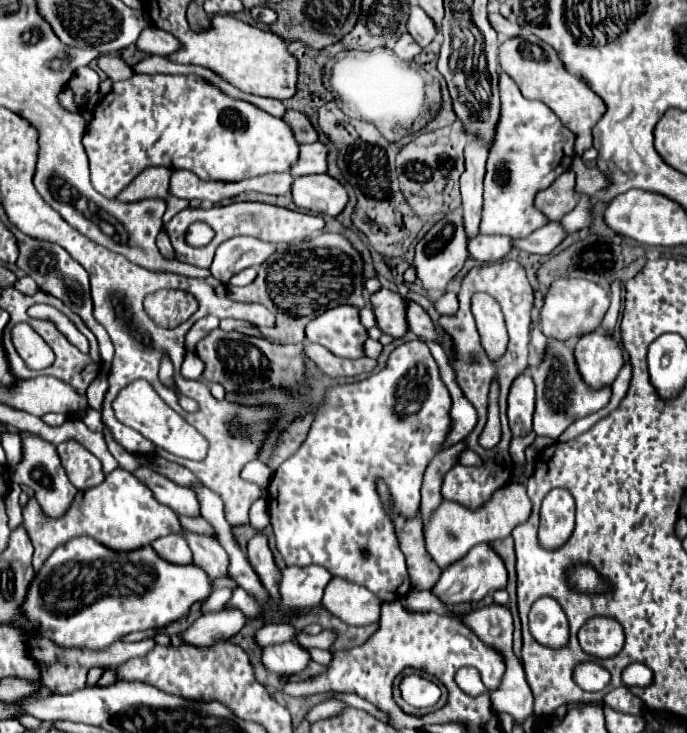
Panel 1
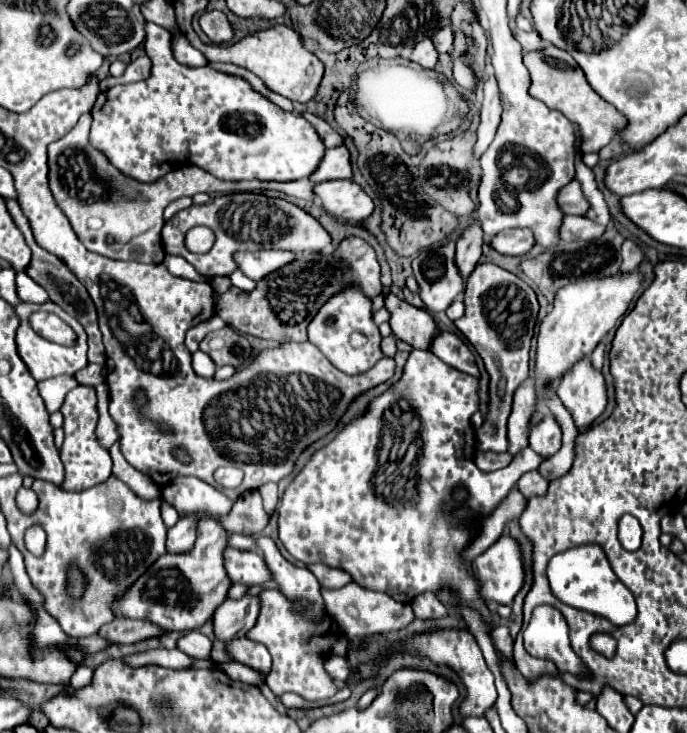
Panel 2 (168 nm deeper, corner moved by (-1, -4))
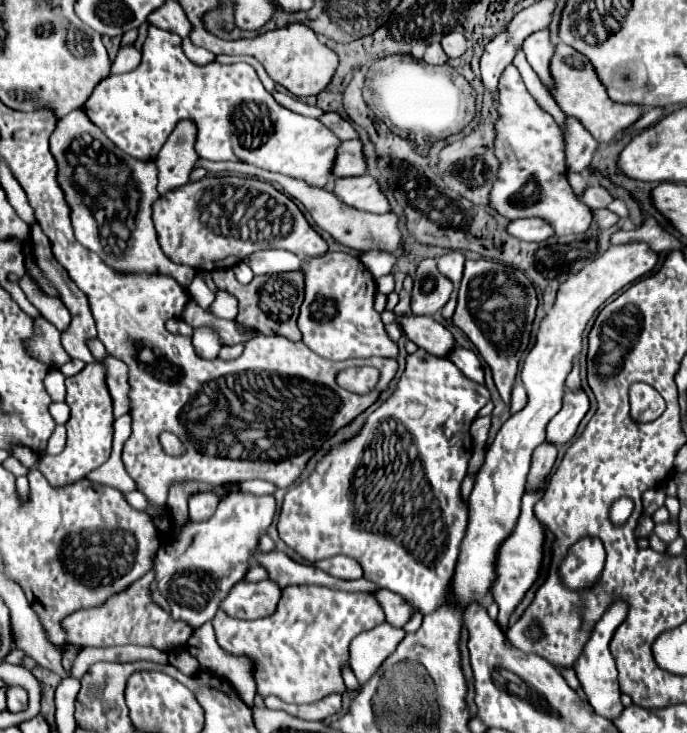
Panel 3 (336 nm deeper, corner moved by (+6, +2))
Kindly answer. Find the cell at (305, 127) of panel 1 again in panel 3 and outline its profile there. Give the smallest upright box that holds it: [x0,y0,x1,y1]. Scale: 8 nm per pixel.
[319,113,357,141]

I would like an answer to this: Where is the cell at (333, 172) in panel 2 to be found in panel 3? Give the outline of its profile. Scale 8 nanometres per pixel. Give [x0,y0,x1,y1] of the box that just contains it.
[333,139,367,177]

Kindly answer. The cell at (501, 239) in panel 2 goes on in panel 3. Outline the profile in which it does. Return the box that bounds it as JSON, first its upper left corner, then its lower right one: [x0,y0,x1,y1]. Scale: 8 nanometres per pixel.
[507,217,553,241]

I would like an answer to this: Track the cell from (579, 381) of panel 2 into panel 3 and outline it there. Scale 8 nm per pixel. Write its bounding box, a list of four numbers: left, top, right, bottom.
[547,391,589,447]

